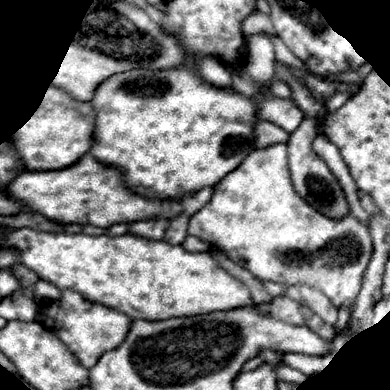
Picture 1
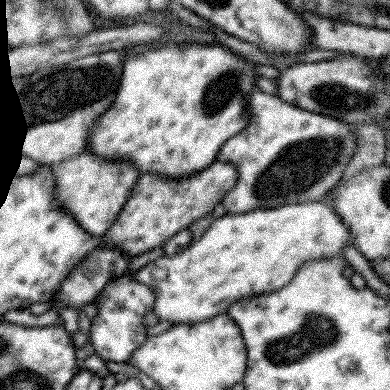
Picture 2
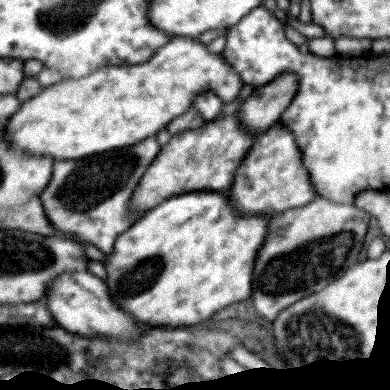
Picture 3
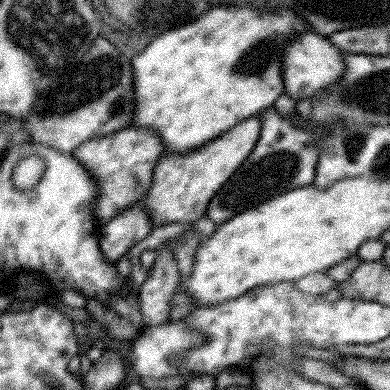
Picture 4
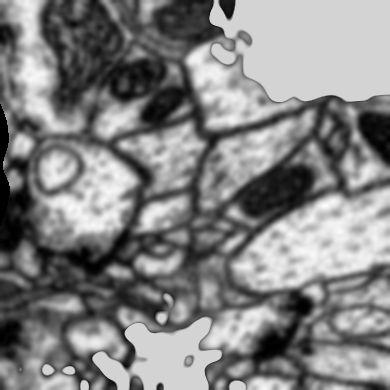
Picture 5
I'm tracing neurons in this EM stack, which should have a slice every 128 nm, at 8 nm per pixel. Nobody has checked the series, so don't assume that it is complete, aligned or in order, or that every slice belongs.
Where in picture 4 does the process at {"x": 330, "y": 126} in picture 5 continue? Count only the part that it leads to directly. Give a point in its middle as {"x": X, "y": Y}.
{"x": 286, "y": 106}

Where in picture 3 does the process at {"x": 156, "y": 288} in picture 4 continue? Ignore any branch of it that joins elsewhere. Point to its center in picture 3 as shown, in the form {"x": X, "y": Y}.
{"x": 209, "y": 104}

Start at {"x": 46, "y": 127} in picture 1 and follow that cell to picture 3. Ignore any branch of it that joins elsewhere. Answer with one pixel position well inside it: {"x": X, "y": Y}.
{"x": 270, "y": 178}

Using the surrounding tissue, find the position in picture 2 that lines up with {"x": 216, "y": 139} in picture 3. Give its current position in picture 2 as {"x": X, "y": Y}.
{"x": 165, "y": 217}

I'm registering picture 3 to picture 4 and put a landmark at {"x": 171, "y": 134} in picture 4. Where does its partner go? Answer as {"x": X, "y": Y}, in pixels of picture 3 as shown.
{"x": 202, "y": 221}

